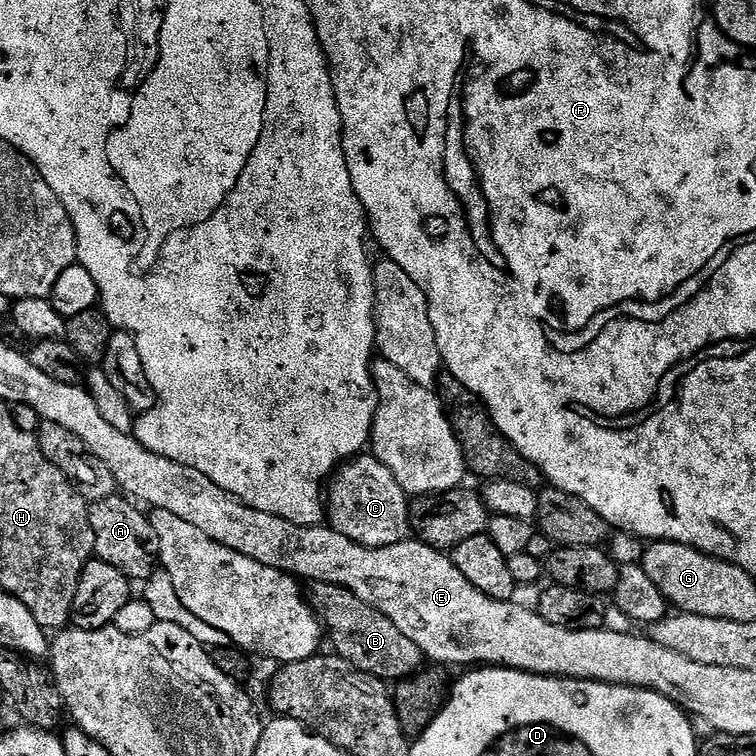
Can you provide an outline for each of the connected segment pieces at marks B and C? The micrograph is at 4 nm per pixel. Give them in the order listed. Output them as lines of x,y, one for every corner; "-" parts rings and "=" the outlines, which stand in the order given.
312,584
310,603
320,619
323,631
332,639
331,651
347,662
349,669
365,672
385,682
399,682
421,671
426,657
423,652
374,606
362,602
350,590
333,584
=
371,454
344,461
327,481
326,520
338,534
367,548
394,546
413,535
408,493
398,486
392,471

